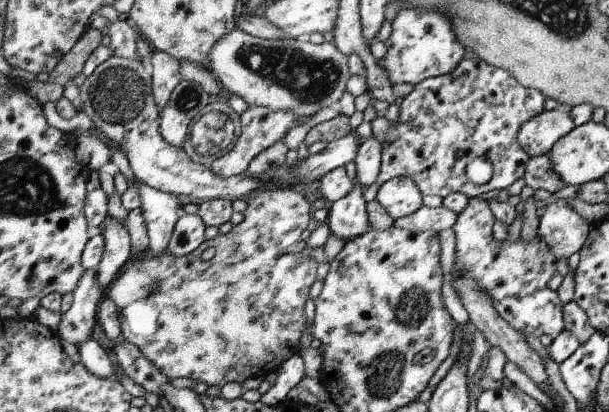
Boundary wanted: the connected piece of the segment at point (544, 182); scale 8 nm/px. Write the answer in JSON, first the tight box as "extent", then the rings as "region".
{"extent":[524,155,567,193],"region":[[[548,155],[530,157],[524,172],[524,179],[526,184],[534,190],[544,188],[551,193],[567,186],[553,170],[551,159]]]}

